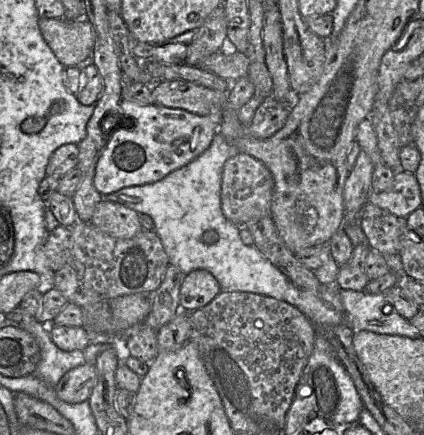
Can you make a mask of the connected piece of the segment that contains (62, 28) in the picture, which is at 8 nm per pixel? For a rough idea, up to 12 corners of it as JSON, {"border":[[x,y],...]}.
{"border":[[39,18],[66,68],[93,57],[88,19]]}

